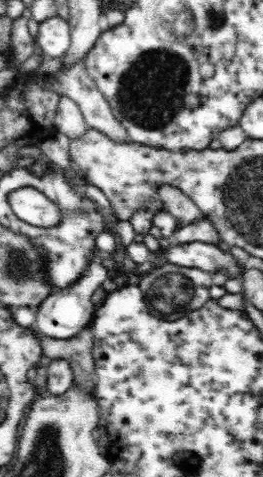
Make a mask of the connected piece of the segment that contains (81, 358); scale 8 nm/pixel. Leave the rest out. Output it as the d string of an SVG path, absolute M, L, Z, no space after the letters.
M90 328L67 340L56 340L38 334L43 354L52 359L62 359L73 369L74 385L93 389L97 375L93 360L93 333Z

